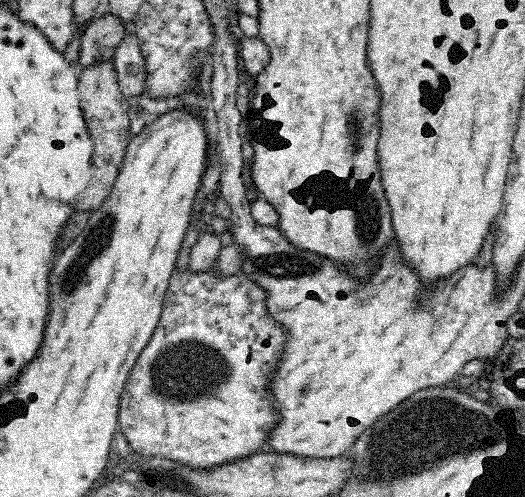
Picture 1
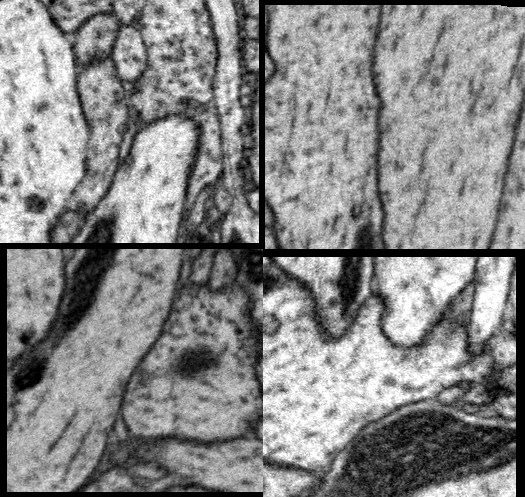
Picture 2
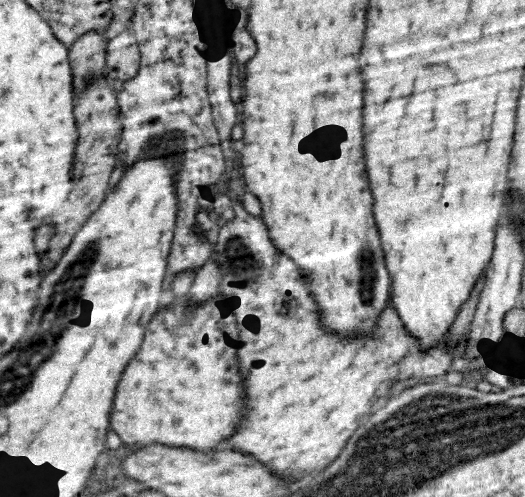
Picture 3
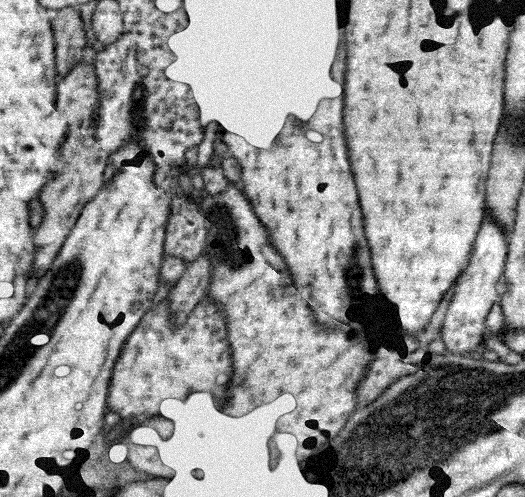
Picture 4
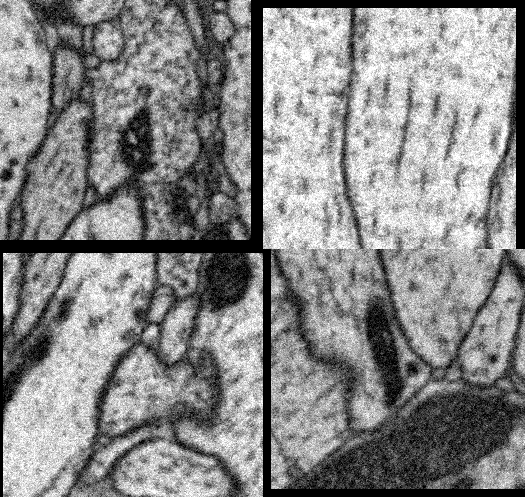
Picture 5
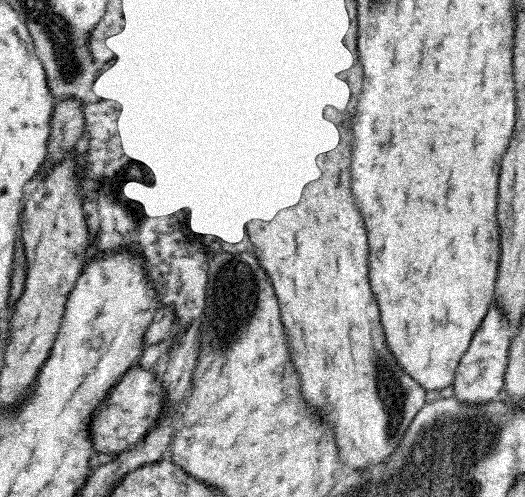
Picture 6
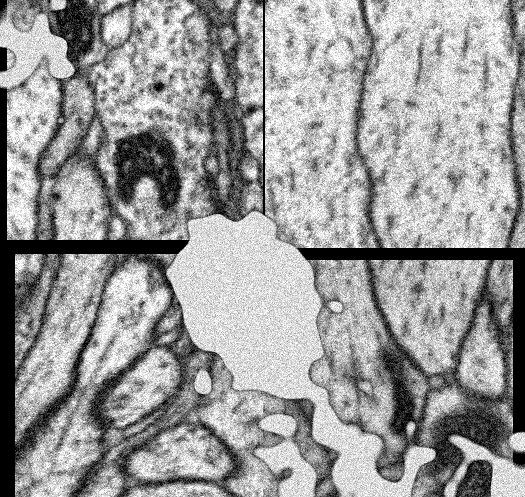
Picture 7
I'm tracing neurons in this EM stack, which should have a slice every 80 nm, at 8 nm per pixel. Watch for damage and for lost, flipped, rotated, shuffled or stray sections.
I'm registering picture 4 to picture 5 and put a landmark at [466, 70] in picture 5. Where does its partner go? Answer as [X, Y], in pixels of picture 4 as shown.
[462, 30]

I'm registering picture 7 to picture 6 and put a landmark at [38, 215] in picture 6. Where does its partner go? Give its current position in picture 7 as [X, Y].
[67, 183]

